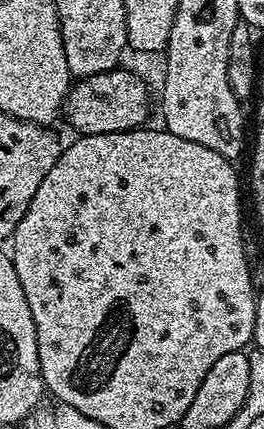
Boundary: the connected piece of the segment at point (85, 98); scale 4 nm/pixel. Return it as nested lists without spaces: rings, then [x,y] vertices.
[[[122,68],[109,69],[91,77],[75,80],[66,92],[64,121],[75,129],[75,134],[91,137],[105,133],[123,133],[129,129],[141,129],[147,124],[152,93],[145,80]]]

